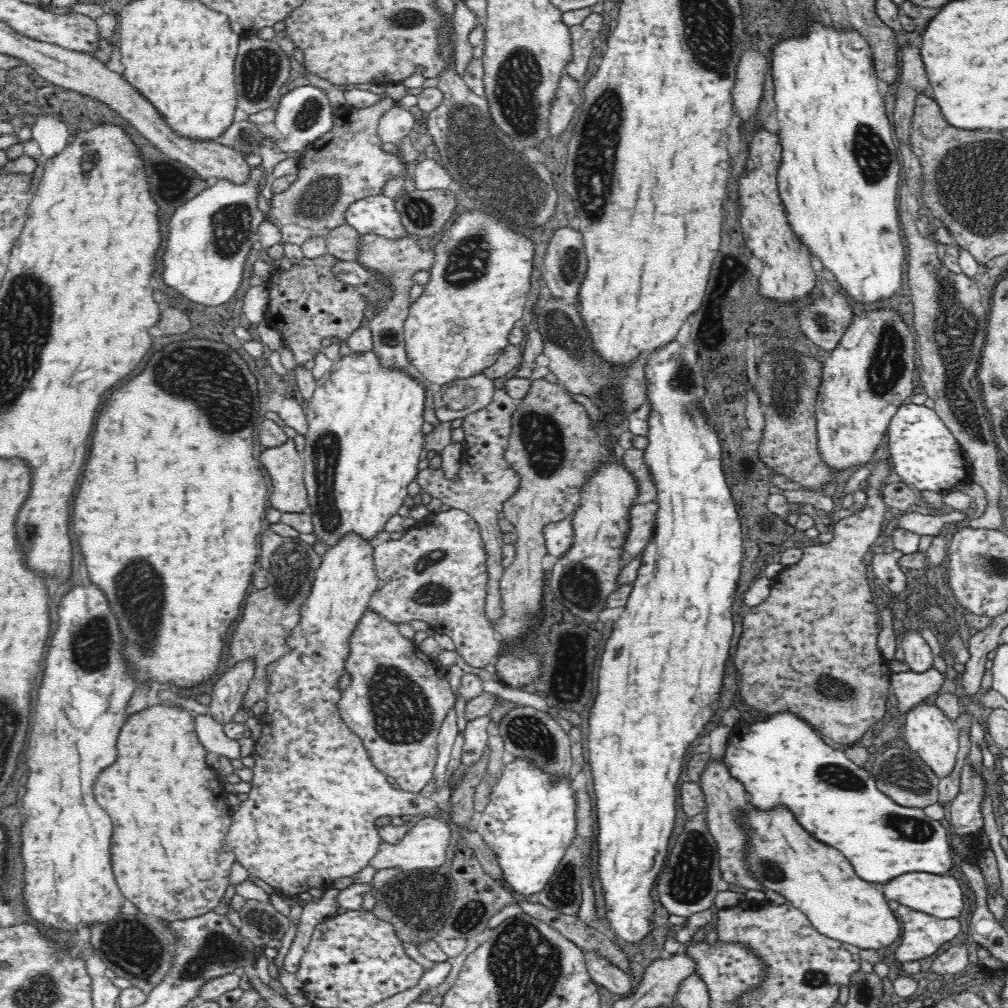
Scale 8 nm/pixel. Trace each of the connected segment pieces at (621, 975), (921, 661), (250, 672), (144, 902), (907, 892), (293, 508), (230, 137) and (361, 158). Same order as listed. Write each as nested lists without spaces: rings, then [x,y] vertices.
[[[585,951],[586,968],[591,979],[610,992],[620,995],[622,998],[632,994],[631,978],[622,969],[610,963],[606,957],[598,956],[594,951]]]
[[[910,628],[902,636],[901,647],[905,654],[905,662],[909,670],[916,673],[926,672],[932,667],[932,648],[922,638],[922,634],[916,628]]]
[[[248,658],[236,662],[214,684],[208,714],[218,724],[224,725],[233,721],[232,716],[241,707],[241,702],[254,676],[254,661],[253,658]]]
[[[150,706],[138,714],[132,714],[126,724],[122,726],[120,738],[118,738],[118,760],[108,766],[104,772],[100,772],[98,780],[94,783],[93,791],[98,804],[110,815],[114,822],[114,834],[112,834],[112,868],[114,868],[114,876],[116,882],[125,896],[130,902],[134,902],[133,906],[141,913],[141,916],[152,917],[158,920],[166,921],[186,920],[202,916],[212,911],[224,896],[226,888],[228,888],[231,868],[236,855],[232,849],[226,844],[225,837],[228,834],[230,825],[232,824],[231,816],[228,814],[230,807],[225,804],[225,796],[227,791],[220,782],[221,773],[206,763],[204,756],[207,750],[198,740],[198,735],[194,730],[194,713],[190,710],[184,710],[180,706]]]
[[[907,872],[894,880],[883,884],[882,893],[887,900],[896,900],[898,904],[928,913],[938,919],[957,918],[964,908],[964,894],[960,882],[950,875],[927,872]]]
[[[287,438],[284,444],[261,452],[260,462],[272,481],[270,506],[280,512],[306,512],[309,502],[304,482],[304,459],[301,452],[296,451],[294,439]]]
[[[243,120],[241,122],[234,121],[222,135],[218,136],[217,142],[224,143],[225,146],[236,152],[241,152],[242,156],[257,154],[261,157],[257,148],[268,142],[268,139],[256,128],[256,124],[249,120]]]
[[[382,98],[380,102],[368,108],[354,108],[346,105],[338,108],[334,113],[334,126],[325,132],[316,142],[308,148],[298,159],[296,180],[280,194],[275,194],[269,202],[271,222],[282,231],[282,242],[301,244],[314,235],[325,237],[330,230],[346,224],[346,210],[348,206],[368,196],[382,195],[382,187],[390,178],[405,171],[405,165],[396,155],[388,154],[382,150],[383,143],[378,139],[378,124],[382,114],[393,108],[395,100]]]

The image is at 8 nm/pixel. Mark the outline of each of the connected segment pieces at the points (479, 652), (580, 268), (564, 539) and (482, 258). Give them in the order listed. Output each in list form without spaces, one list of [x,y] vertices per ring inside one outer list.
[[[455,508],[439,513],[430,512],[404,532],[400,539],[376,542],[373,558],[379,582],[369,604],[372,611],[397,626],[400,623],[409,624],[413,620],[428,623],[431,628],[452,639],[455,651],[468,666],[484,668],[495,663],[501,650],[501,642],[493,624],[490,624],[484,614],[488,596],[486,549],[480,527],[472,516]]]
[[[560,228],[554,232],[544,254],[544,271],[541,278],[550,288],[551,296],[578,302],[580,284],[586,276],[588,260],[578,231]]]
[[[571,518],[546,524],[543,528],[543,537],[546,545],[546,556],[542,559],[542,568],[552,570],[554,564],[561,557],[564,557],[564,552],[568,552],[572,542],[574,542]]]
[[[468,210],[454,218],[439,242],[440,246],[432,249],[435,261],[429,268],[429,282],[418,289],[403,325],[405,349],[411,364],[422,379],[441,386],[453,379],[482,373],[498,362],[508,346],[510,330],[519,324],[524,314],[526,294],[530,290],[534,242],[484,210]]]

